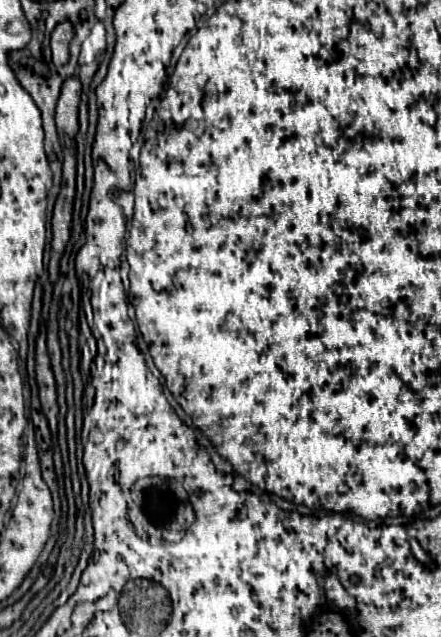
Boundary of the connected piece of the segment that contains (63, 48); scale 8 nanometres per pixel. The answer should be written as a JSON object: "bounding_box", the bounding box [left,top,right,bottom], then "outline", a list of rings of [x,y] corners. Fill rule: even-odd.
{"bounding_box":[51,21,74,66],"outline":[[[62,21],[56,25],[51,34],[52,63],[56,66],[65,65],[69,60],[69,44],[74,35],[74,25],[70,21]]]}

